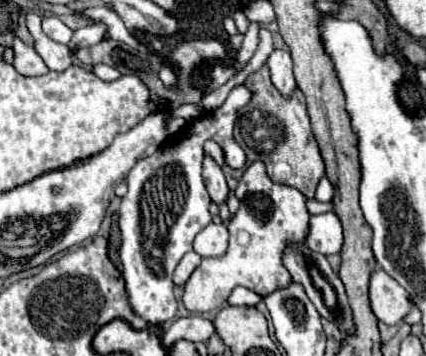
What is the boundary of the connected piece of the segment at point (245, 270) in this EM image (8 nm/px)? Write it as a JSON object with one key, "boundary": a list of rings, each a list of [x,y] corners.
{"boundary":[[[254,162],[246,168],[234,194],[240,198],[240,208],[228,222],[228,252],[220,258],[202,258],[200,266],[192,272],[184,286],[182,300],[190,312],[210,312],[222,308],[236,286],[250,288],[266,298],[274,290],[282,290],[282,286],[290,286],[292,282],[290,272],[282,266],[282,250],[286,250],[290,242],[304,242],[310,232],[310,214],[304,194],[290,186],[274,184],[262,162]]]}

